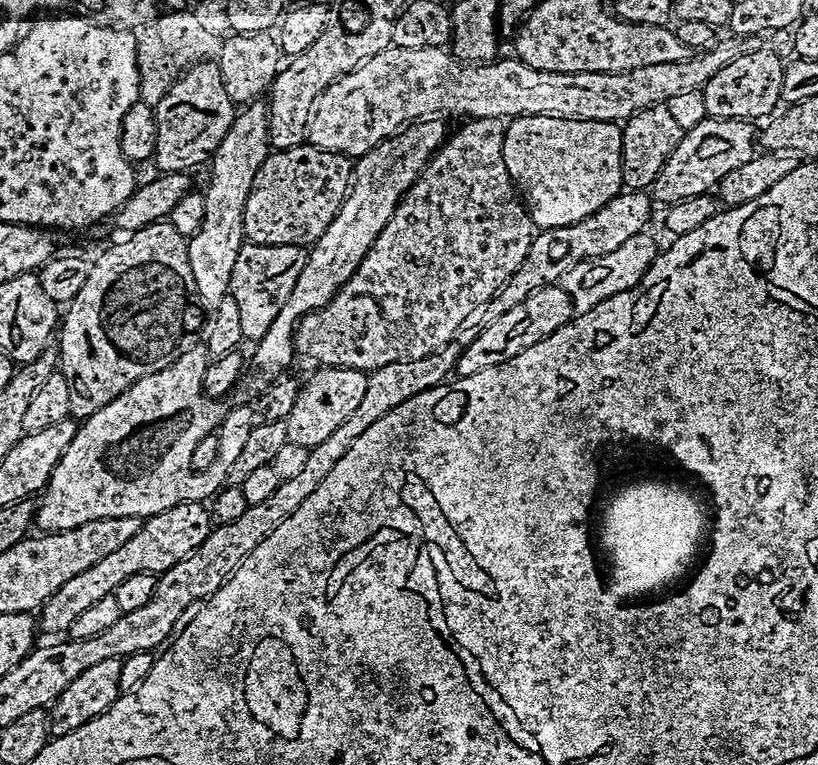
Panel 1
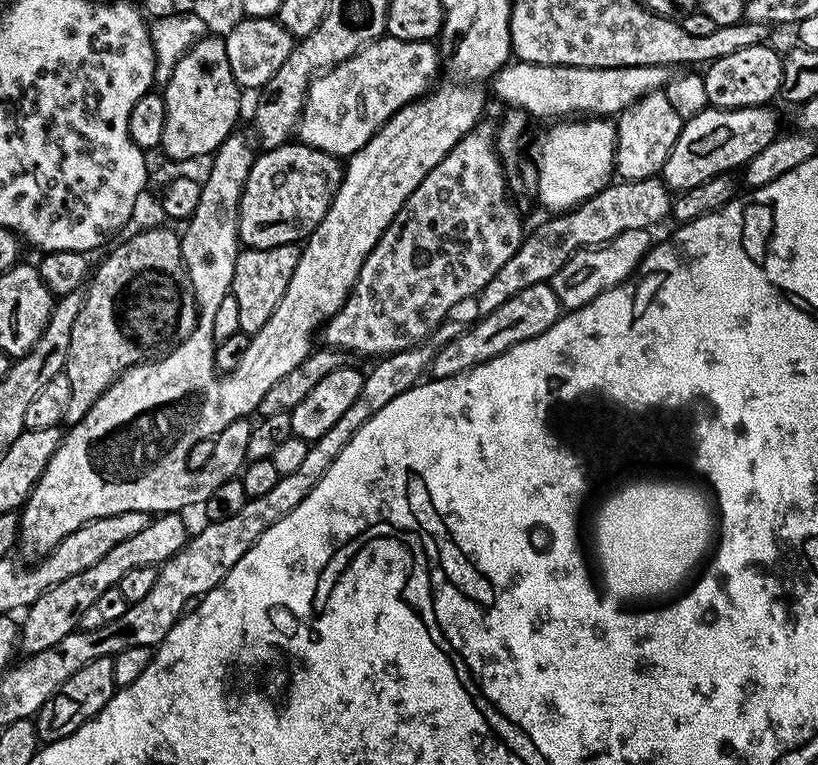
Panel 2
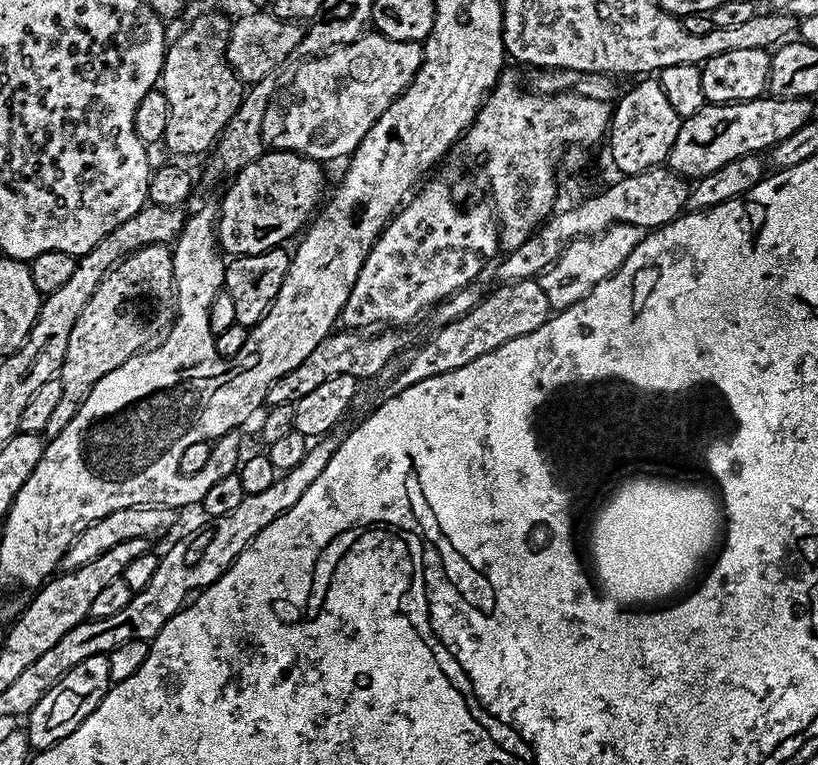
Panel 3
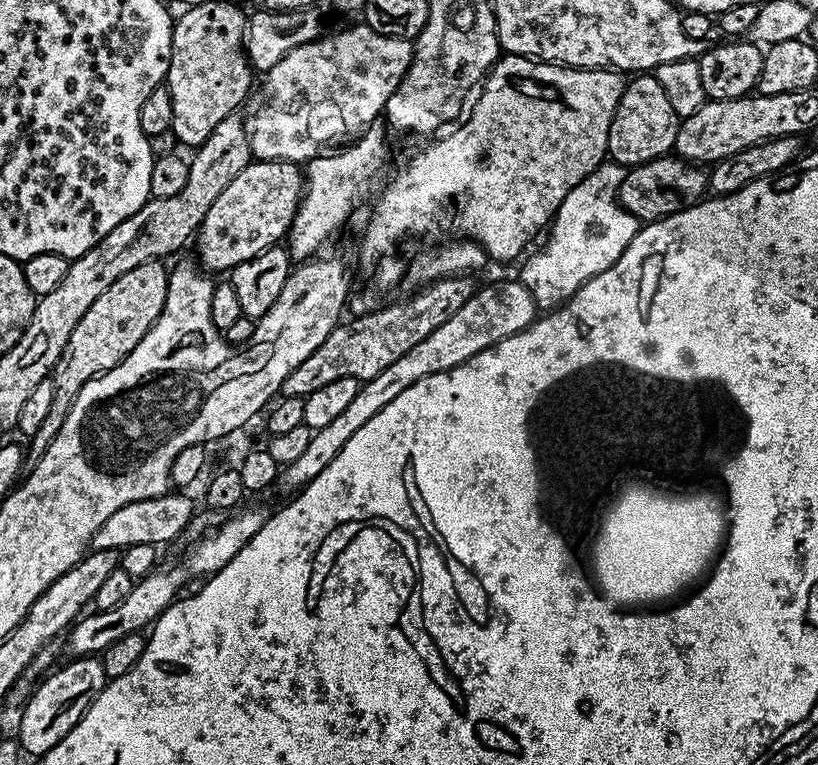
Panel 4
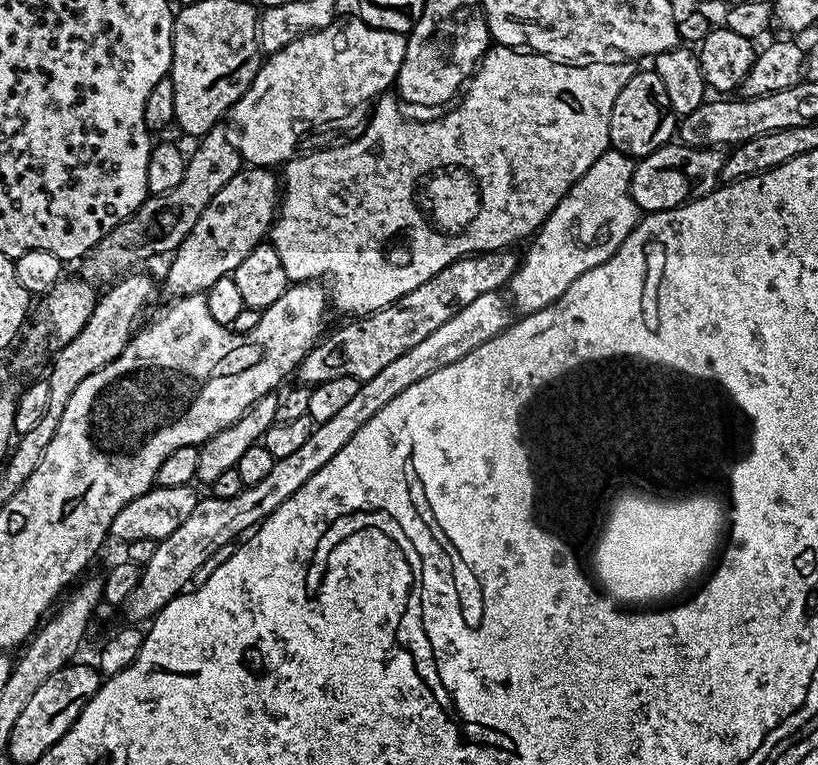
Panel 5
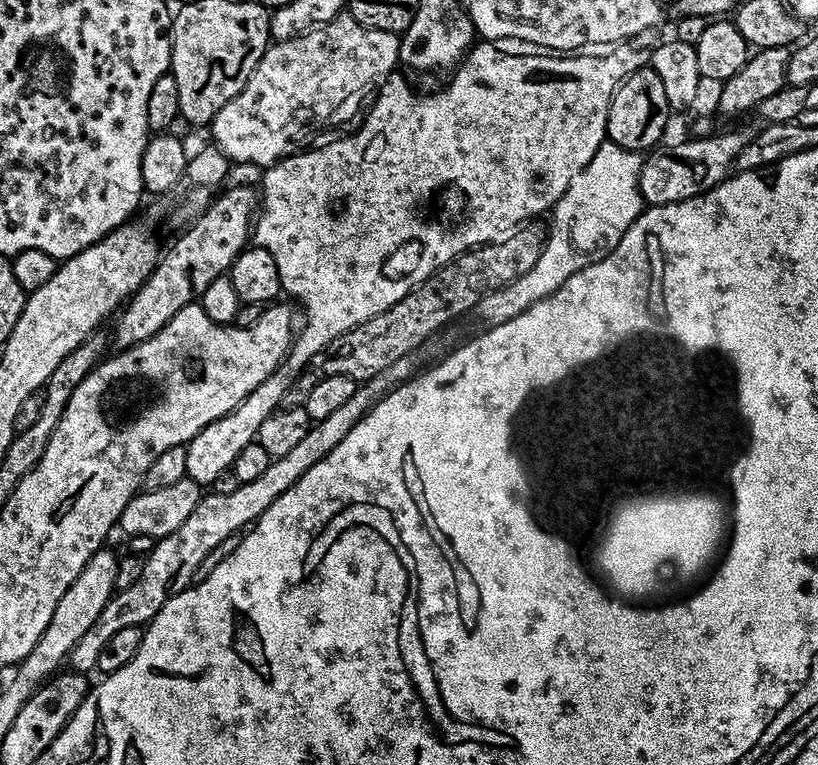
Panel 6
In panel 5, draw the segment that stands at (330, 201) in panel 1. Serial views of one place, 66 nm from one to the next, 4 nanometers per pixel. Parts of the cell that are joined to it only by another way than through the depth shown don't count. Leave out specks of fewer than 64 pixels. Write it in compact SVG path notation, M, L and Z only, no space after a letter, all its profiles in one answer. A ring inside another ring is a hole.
M248 166L234 174L234 178L230 178L214 198L210 198L198 222L194 222L194 230L190 230L190 234L186 234L184 241L171 253L169 260L172 261L164 276L164 288L172 298L207 292L218 278L230 276L250 250L265 243L272 221L276 219L281 195L282 188L273 169Z

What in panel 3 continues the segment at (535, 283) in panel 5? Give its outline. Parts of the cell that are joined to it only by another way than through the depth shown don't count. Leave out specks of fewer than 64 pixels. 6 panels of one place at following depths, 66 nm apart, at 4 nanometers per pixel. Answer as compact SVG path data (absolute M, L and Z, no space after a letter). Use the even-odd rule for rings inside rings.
M612 224L604 232L598 232L595 236L569 241L564 252L538 277L548 299L549 309L569 308L571 304L581 300L598 282L613 276L622 266L622 262L626 262L626 258L630 256L630 250L638 246L638 242L644 235L646 235L645 229L633 224Z

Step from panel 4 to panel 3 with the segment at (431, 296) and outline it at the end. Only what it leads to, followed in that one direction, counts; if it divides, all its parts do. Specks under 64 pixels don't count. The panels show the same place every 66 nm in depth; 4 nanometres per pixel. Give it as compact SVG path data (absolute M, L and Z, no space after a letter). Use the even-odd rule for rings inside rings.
M336 330L328 335L294 370L290 370L282 378L278 378L270 386L268 391L267 403L275 404L293 404L297 400L306 398L310 390L317 386L322 386L330 378L338 374L350 374L356 377L357 381L364 382L367 376L374 376L382 371L384 366L391 362L400 351L408 344L408 336L404 330ZM376 332L376 333L375 333ZM373 334L373 336L371 336Z

